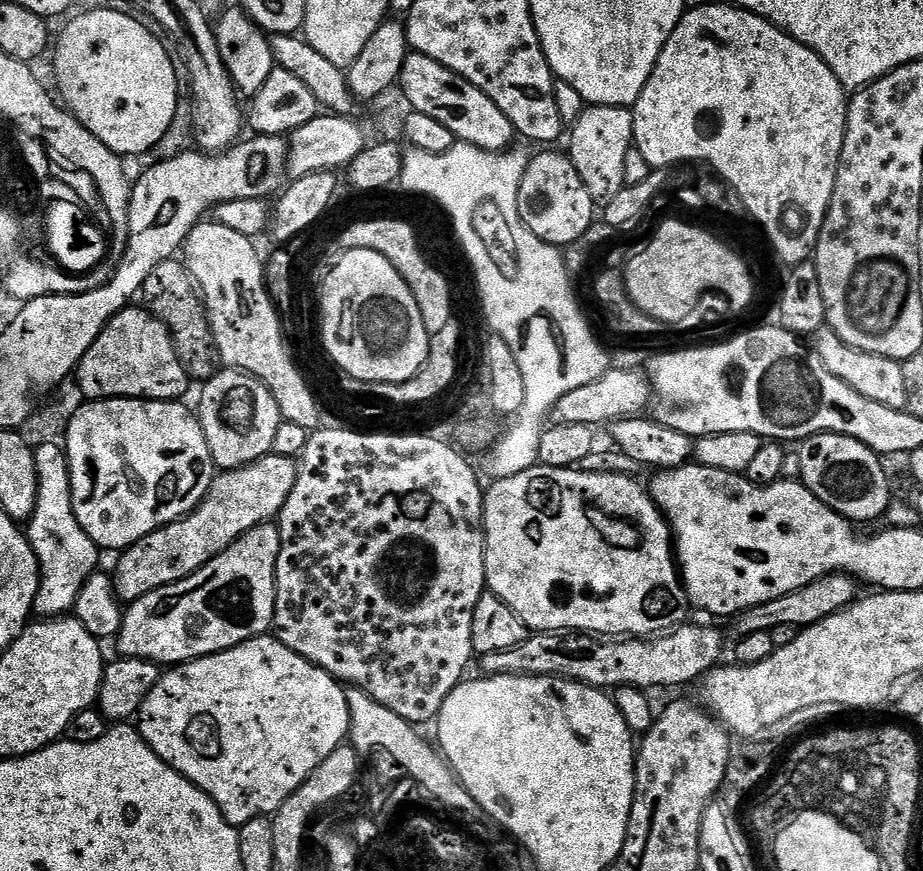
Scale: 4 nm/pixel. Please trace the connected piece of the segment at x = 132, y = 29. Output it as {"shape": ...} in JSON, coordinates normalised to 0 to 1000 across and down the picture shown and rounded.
{"shape":[[[125,8],[87,14],[70,30],[65,47],[62,51],[60,47],[59,60],[60,55],[61,96],[65,100],[64,114],[68,123],[120,175],[131,181],[152,179],[163,173],[185,149],[191,138],[191,118],[195,115],[191,78],[176,47],[163,39],[158,30],[145,25],[145,21]]]}

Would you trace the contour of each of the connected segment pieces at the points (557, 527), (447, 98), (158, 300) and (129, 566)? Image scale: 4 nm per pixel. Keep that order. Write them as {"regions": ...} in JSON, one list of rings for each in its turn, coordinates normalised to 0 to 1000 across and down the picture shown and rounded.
{"regions":[[[[582,535],[580,537],[570,537],[556,546],[546,544],[538,556],[528,557],[524,566],[524,664],[527,667],[528,679],[533,680],[540,687],[544,687],[544,691],[548,691],[548,696],[553,696],[553,700],[557,700],[557,705],[561,705],[561,710],[566,710],[566,714],[581,728],[640,728],[647,732],[706,732],[712,728],[727,726],[730,721],[736,721],[738,716],[746,711],[748,695],[745,683],[741,680],[739,662],[735,656],[735,644],[730,637],[730,621],[728,619],[728,608],[724,604],[719,589],[706,575],[705,564],[701,559],[698,560],[689,551],[684,551],[680,546],[671,546],[667,542],[628,542],[627,536],[623,537],[590,537]]],[[[443,59],[433,82],[431,101],[432,104],[438,104],[438,110],[442,114],[441,123],[445,127],[463,131],[465,135],[479,140],[479,145],[483,145],[483,149],[488,149],[488,154],[492,154],[495,162],[512,165],[528,175],[544,175],[554,171],[556,169],[555,160],[560,160],[561,153],[555,146],[553,135],[548,135],[548,131],[544,131],[544,126],[540,126],[540,122],[535,122],[535,117],[531,117],[531,113],[527,113],[527,108],[522,108],[522,103],[518,103],[518,99],[505,94],[505,90],[501,90],[489,83],[483,76],[470,71],[470,67],[462,67],[462,62]]],[[[194,297],[178,299],[158,319],[154,332],[155,352],[159,354],[184,379],[189,402],[202,425],[205,437],[220,439],[239,426],[238,403],[232,393],[225,357],[221,355],[221,341],[217,339],[212,323],[204,313],[203,303]]],[[[291,521],[264,537],[249,537],[231,546],[228,563],[209,588],[198,597],[168,606],[129,635],[130,644],[121,661],[129,688],[140,695],[176,673],[197,668],[275,604],[298,598],[310,581],[310,572],[314,572],[314,563],[319,563],[321,534],[321,528]]]]}

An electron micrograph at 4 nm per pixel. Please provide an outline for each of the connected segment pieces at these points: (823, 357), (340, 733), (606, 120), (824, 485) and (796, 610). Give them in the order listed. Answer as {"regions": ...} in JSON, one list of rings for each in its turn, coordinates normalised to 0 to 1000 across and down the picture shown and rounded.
{"regions":[[[[896,374],[888,377],[878,390],[879,403],[904,429],[904,434],[912,434],[921,448],[930,448],[934,457],[943,457],[943,462],[956,462],[956,466],[964,466],[964,471],[978,473],[982,470],[982,437],[977,431],[977,417],[969,411],[956,411],[956,406],[943,406],[938,402],[930,402]]],[[[295,728],[277,730],[244,749],[233,749],[213,758],[205,758],[202,762],[183,766],[174,775],[167,792],[163,792],[150,819],[152,845],[167,861],[167,866],[171,866],[171,870],[179,873],[185,882],[193,884],[193,889],[221,908],[236,925],[236,930],[241,930],[245,944],[254,948],[271,944],[271,939],[294,938],[298,935],[306,921],[310,921],[310,916],[314,916],[314,912],[319,912],[319,907],[323,907],[323,902],[327,902],[327,898],[332,898],[332,893],[336,893],[336,889],[340,889],[340,884],[349,879],[349,875],[353,875],[353,870],[358,870],[358,866],[362,866],[362,861],[369,859],[377,850],[378,834],[379,815],[375,811],[374,786],[363,781],[353,769],[341,767],[335,758],[319,751],[319,746],[306,742],[306,737]]],[[[670,122],[634,123],[631,135],[619,144],[620,157],[615,161],[613,175],[626,195],[632,212],[639,220],[639,227],[645,232],[658,232],[670,223],[677,214],[678,177],[687,169],[685,155],[687,154],[687,135],[684,123],[671,124]]],[[[892,496],[875,502],[866,514],[866,550],[886,573],[895,576],[899,586],[924,599],[949,597],[958,587],[958,591],[963,587],[967,577],[966,560],[962,557],[962,546],[958,543],[957,535],[953,534],[954,525],[934,507],[912,498]]],[[[918,659],[892,661],[889,666],[884,666],[869,677],[857,680],[847,687],[839,687],[834,691],[809,698],[803,703],[796,703],[793,707],[788,708],[788,729],[793,732],[801,732],[822,726],[835,726],[843,719],[860,719],[868,723],[876,721],[878,718],[884,716],[887,712],[913,703],[915,698],[927,692],[930,688],[927,674],[930,674],[928,667]]]]}

